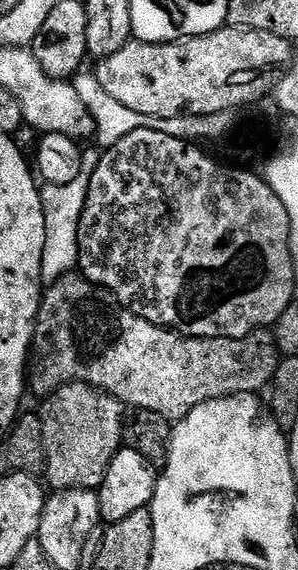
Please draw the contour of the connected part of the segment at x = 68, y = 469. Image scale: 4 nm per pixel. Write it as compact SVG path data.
M79 382L59 387L43 403L46 404L42 409L40 408L40 416L43 421L45 439L45 481L51 483L54 491L71 491L72 489L92 491L101 488L110 468L110 462L114 459L118 448L124 443L123 404L105 391Z

